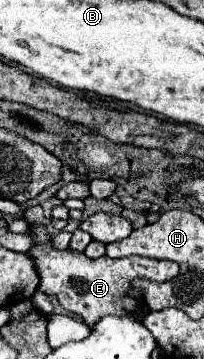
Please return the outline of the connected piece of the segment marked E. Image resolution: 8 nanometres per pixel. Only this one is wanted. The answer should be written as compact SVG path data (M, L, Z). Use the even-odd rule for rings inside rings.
M32 225L30 233L36 235L36 247L28 253L34 255L40 267L40 291L46 295L54 295L58 303L70 311L72 315L82 317L82 321L92 329L102 317L132 317L144 319L148 315L148 307L144 303L144 291L132 287L132 279L150 279L154 283L166 283L178 275L178 265L174 261L158 261L148 257L100 257L90 259L78 251L56 251L50 245L50 235L40 227Z

